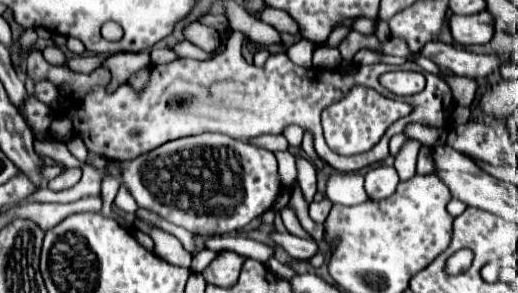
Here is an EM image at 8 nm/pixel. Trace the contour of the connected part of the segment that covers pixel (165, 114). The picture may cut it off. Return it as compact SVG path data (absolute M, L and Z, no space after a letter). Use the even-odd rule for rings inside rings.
M235 31L229 37L225 53L217 55L215 59L209 61L197 61L197 59L175 59L171 65L151 65L151 75L149 81L141 91L133 89L129 83L121 83L113 93L107 93L107 87L111 83L111 73L105 67L97 67L93 73L75 73L67 65L57 67L49 65L41 51L31 51L25 59L25 69L27 69L27 79L25 79L25 89L29 95L35 95L37 85L47 79L55 87L69 85L71 89L71 103L57 111L63 117L69 117L73 123L73 135L79 137L89 153L97 153L101 157L107 157L111 161L131 161L167 141L187 137L187 135L197 135L205 131L215 131L215 133L225 133L233 139L247 139L247 137L257 137L265 133L279 135L283 129L291 123L301 125L305 131L311 131L315 137L315 151L323 161L327 161L333 169L341 173L351 173L359 171L363 167L369 167L373 163L381 163L387 159L387 145L389 139L395 133L403 133L407 123L425 123L425 125L435 125L439 127L441 113L449 121L451 117L451 105L453 105L453 95L449 85L415 63L407 63L401 67L395 65L385 65L385 63L373 63L367 67L355 67L355 73L345 75L337 69L303 69L291 63L287 53L275 53L267 59L265 67L255 67L249 65L241 57L241 33ZM391 69L413 69L425 75L427 87L411 97L393 97L401 101L411 101L415 105L415 113L409 113L407 117L401 117L387 129L387 133L381 137L377 145L373 145L367 153L359 155L339 155L331 151L325 143L323 129L321 129L321 111L333 105L335 101L341 101L355 85L365 85L375 89L377 93L383 91L379 85L379 75ZM75 93L83 93L83 101L75 105ZM133 131L139 135L133 137Z

